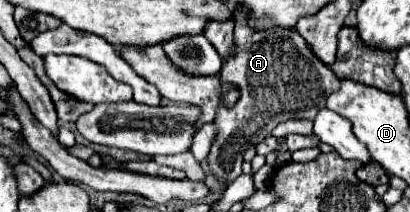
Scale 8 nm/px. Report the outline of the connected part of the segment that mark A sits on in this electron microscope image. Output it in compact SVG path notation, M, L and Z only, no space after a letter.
M245 17L235 23L237 55L225 59L219 77L239 87L239 101L233 107L217 111L219 135L209 153L209 171L223 181L233 181L241 175L243 153L249 145L263 141L279 123L289 119L313 121L319 109L325 109L327 97L339 89L339 79L323 65L307 47L305 39L293 29L249 31Z

